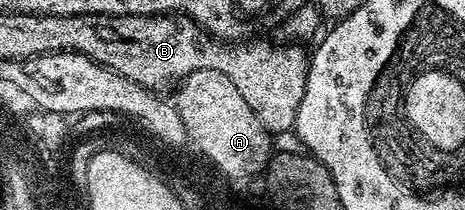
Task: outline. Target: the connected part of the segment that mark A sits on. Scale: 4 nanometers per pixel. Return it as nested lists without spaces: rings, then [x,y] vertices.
[[[194,71],[179,82],[177,89],[180,90],[176,97],[174,96],[174,104],[178,115],[188,123],[188,129],[191,129],[196,141],[200,142],[200,148],[204,149],[221,169],[233,174],[256,175],[269,164],[268,152],[272,149],[273,138],[265,133],[254,111],[246,107],[246,99],[238,95],[238,87],[234,87],[234,83],[230,83],[230,79],[222,75],[222,71]]]

